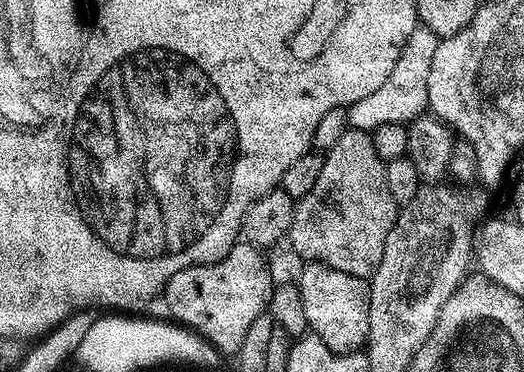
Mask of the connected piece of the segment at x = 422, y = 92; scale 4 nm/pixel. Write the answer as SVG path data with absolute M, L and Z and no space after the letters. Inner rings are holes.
M417 25L406 46L403 47L398 65L394 66L386 82L369 97L362 98L346 110L349 127L373 132L386 123L406 124L421 115L428 105L427 75L430 74L431 60L434 59L439 41L439 37L429 28Z

